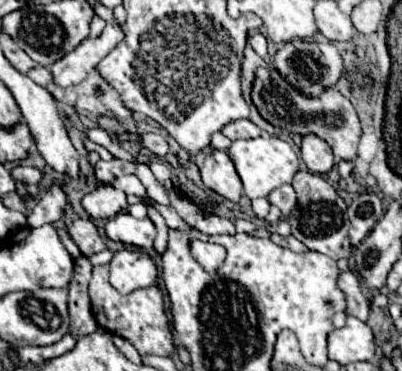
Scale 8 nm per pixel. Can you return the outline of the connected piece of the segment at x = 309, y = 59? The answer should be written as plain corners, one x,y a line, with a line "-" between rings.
293,39
283,45
283,49
275,55
275,67
283,77
289,79
291,85
295,85
301,93
317,97
325,87
333,87
341,73
343,73
343,61
339,51
333,43
317,43
313,39

